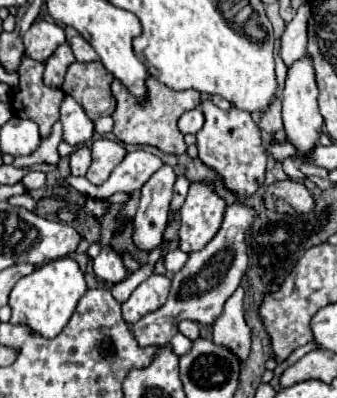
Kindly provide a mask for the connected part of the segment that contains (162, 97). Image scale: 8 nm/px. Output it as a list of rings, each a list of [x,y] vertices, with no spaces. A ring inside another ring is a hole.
[[[148,75],[146,77],[146,101],[138,101],[120,81],[112,83],[112,95],[116,99],[116,111],[112,117],[114,117],[114,135],[118,137],[118,141],[132,143],[132,145],[152,145],[172,155],[186,153],[184,135],[178,131],[176,121],[180,119],[182,113],[200,105],[202,97],[198,91],[194,89],[172,91],[166,85],[162,85],[158,79]]]

